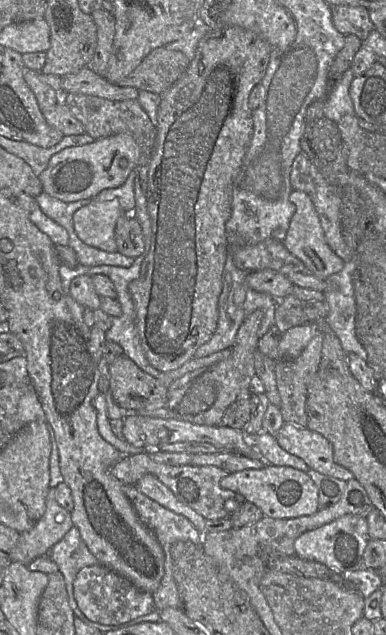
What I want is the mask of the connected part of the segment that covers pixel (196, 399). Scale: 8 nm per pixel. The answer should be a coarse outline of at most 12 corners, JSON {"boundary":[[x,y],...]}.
{"boundary":[[263,310],[241,324],[231,354],[184,374],[139,415],[219,424],[256,374]]}

